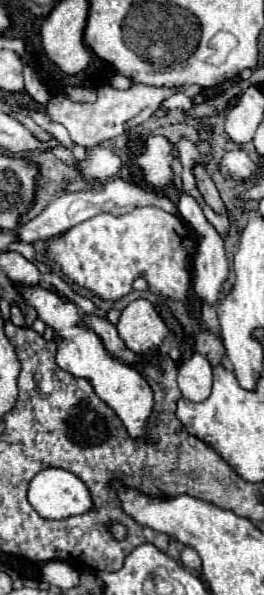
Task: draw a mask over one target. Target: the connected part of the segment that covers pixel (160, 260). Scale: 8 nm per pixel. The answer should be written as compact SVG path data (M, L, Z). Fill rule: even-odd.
M137 207L125 215L109 215L101 213L83 221L81 225L71 227L69 231L45 241L45 255L49 261L61 267L61 273L79 287L89 289L95 297L103 301L119 301L123 295L131 291L131 285L137 277L145 277L149 291L155 295L169 297L173 301L183 301L191 287L191 257L197 253L197 235L189 231L189 227L171 213L165 213L159 207Z

